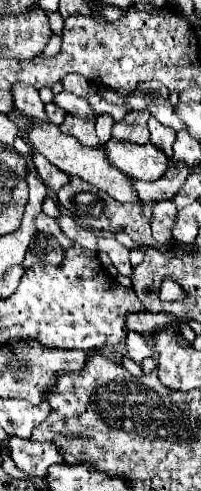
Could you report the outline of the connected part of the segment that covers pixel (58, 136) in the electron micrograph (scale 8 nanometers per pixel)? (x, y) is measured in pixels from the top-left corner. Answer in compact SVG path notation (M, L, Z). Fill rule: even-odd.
M32 123L32 127L26 131L26 141L40 153L44 155L48 161L52 161L58 169L62 169L66 175L76 175L80 179L84 179L90 185L96 185L98 189L104 189L110 197L114 197L120 203L138 203L138 193L132 187L132 179L128 179L118 167L114 167L106 155L106 151L102 147L84 147L80 145L74 137L64 135L56 125L48 123L48 125L36 125Z

